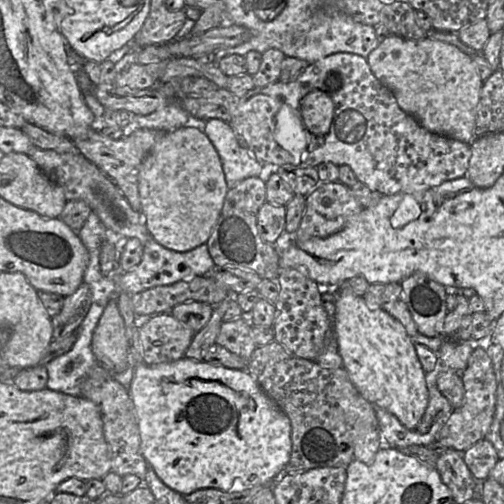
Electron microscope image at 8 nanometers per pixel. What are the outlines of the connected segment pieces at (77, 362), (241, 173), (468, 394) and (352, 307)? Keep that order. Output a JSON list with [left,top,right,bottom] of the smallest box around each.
[[45,302,103,397],[203,119,275,189],[436,347,496,451],[334,292,428,428]]

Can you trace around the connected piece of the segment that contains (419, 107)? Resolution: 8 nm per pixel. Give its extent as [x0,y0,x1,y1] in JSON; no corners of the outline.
[366,35,483,145]

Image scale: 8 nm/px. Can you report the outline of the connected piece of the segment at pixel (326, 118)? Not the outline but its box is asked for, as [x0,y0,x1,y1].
[301,90,334,136]

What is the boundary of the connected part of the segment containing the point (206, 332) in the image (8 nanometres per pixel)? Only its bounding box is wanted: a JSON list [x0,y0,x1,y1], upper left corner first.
[184,301,225,361]

